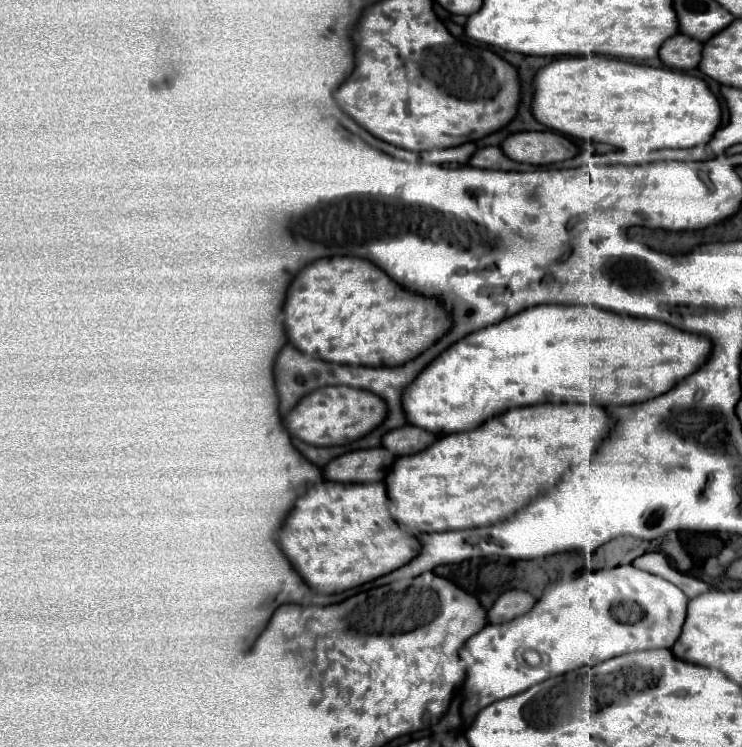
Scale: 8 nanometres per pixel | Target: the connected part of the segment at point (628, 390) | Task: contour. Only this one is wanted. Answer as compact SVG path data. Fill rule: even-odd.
M537 305L515 313L495 325L469 333L449 349L445 349L433 363L429 363L409 383L401 395L403 413L409 425L421 427L429 433L449 435L469 431L501 411L539 403L583 403L583 405L629 405L657 397L675 381L691 375L705 363L711 343L707 337L679 331L671 325L637 319L631 315L617 315L599 307L587 305Z

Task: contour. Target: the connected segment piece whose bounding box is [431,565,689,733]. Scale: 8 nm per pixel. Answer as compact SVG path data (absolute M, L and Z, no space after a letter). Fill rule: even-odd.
M633 565L601 569L549 585L531 611L515 617L515 621L485 625L465 641L459 651L465 663L461 695L431 731L465 729L485 705L583 665L597 665L633 651L669 649L681 633L687 601L677 585Z

